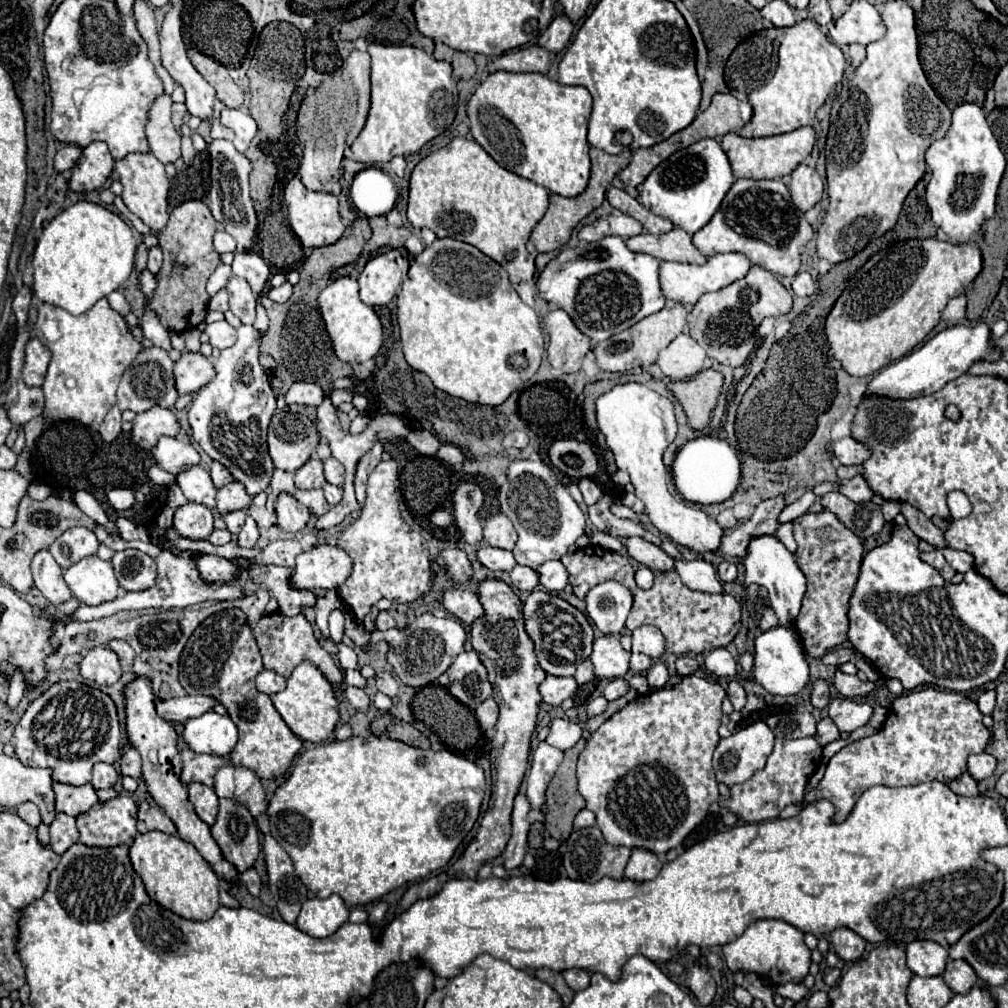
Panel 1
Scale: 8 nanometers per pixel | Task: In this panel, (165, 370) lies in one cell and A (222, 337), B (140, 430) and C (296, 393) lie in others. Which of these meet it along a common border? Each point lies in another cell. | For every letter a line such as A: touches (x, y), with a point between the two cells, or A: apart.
A: apart
B: touches (155, 405)
C: apart

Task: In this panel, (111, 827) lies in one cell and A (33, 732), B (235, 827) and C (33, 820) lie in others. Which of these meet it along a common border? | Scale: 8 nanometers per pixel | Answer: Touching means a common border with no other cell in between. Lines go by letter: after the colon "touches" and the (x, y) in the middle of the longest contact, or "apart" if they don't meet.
A: apart
B: apart
C: apart

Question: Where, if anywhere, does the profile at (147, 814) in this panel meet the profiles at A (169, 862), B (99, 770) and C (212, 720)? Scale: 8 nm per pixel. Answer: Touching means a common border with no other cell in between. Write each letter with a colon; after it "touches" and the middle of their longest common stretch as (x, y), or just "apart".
A: touches (159, 830)
B: apart
C: apart

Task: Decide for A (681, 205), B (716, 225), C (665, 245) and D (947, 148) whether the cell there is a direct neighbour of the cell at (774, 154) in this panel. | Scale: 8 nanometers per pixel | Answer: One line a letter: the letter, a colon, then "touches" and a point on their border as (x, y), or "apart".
A: touches (728, 158)
B: touches (760, 179)
C: apart
D: apart

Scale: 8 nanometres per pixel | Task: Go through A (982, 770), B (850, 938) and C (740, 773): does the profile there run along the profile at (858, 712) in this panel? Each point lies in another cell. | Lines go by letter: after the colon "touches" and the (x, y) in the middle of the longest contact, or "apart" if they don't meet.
A: apart
B: apart
C: apart

